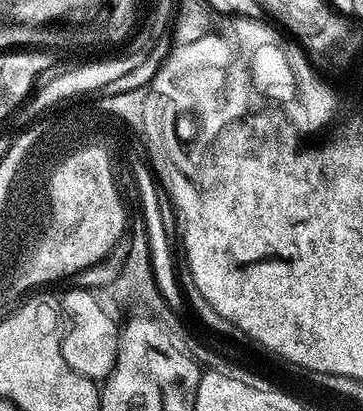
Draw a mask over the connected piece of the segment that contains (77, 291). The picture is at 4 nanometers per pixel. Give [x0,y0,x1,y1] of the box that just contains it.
[61,288,119,382]

